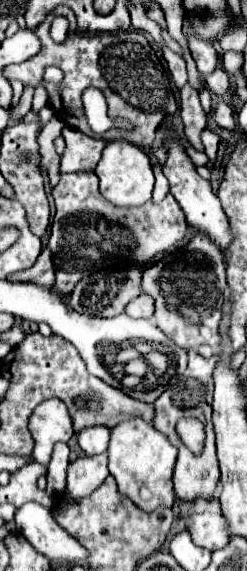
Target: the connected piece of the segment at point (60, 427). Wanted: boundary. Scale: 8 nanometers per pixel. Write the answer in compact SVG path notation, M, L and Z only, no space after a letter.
M50 399L50 401L40 403L34 409L28 427L36 441L32 457L42 465L48 465L56 443L60 441L68 443L70 437L74 435L70 413L60 399Z

